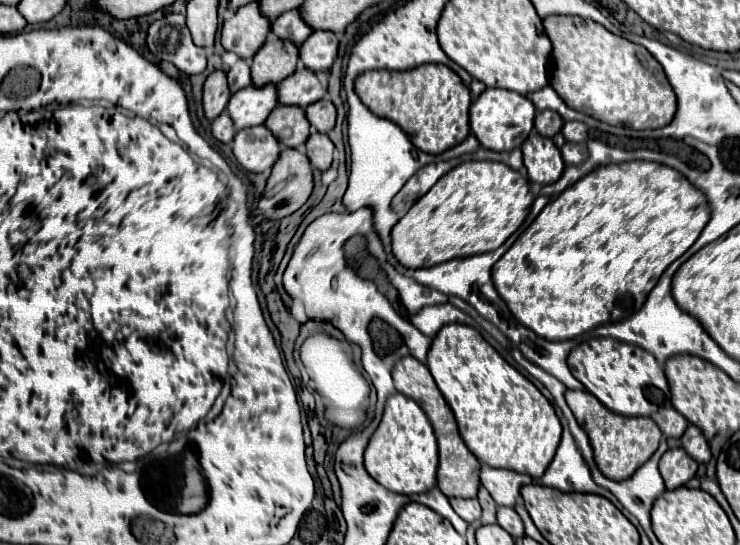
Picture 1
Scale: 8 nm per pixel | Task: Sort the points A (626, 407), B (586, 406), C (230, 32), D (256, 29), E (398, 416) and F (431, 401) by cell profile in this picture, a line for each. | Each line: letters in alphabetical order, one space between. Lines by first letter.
A
B
C D
E
F

